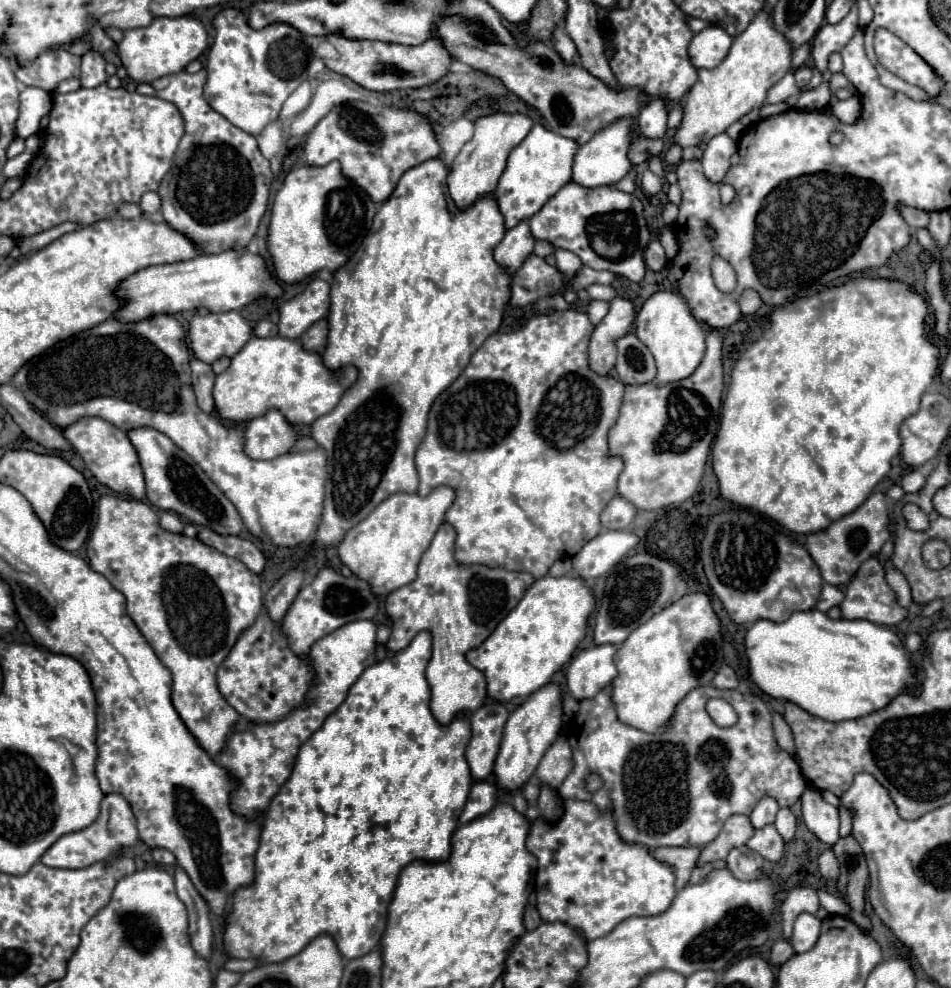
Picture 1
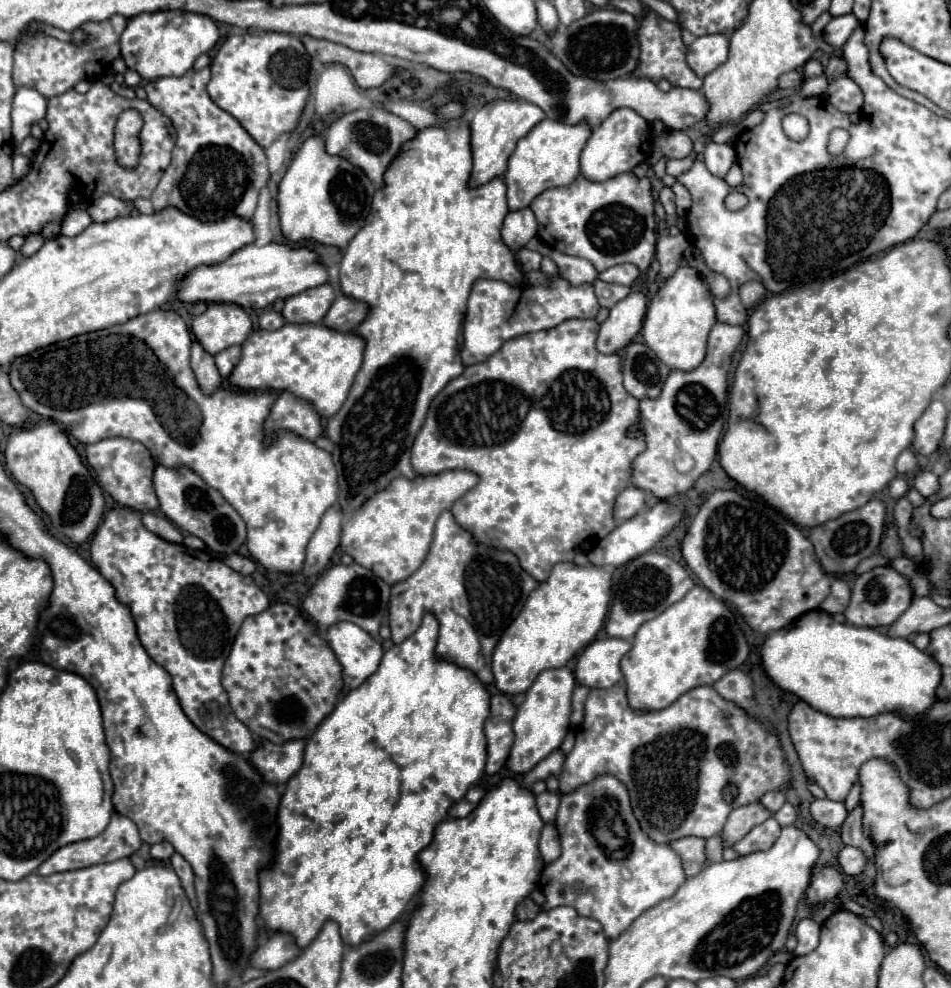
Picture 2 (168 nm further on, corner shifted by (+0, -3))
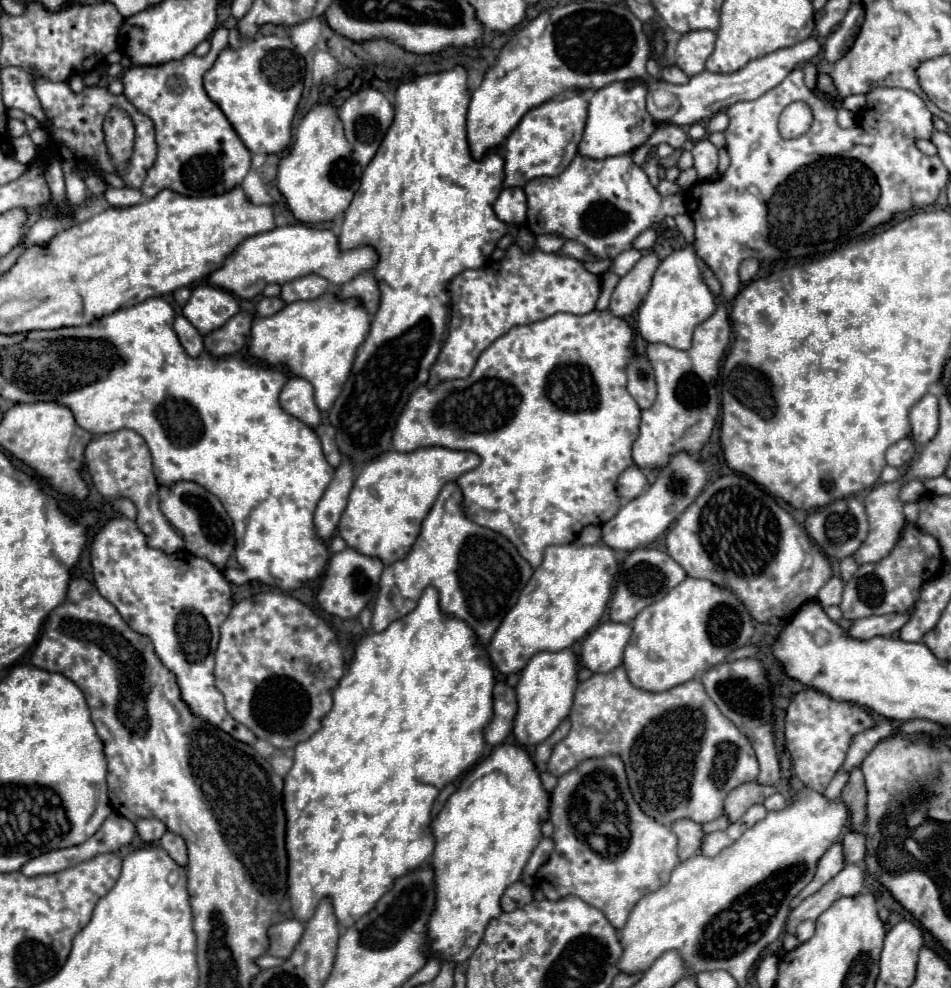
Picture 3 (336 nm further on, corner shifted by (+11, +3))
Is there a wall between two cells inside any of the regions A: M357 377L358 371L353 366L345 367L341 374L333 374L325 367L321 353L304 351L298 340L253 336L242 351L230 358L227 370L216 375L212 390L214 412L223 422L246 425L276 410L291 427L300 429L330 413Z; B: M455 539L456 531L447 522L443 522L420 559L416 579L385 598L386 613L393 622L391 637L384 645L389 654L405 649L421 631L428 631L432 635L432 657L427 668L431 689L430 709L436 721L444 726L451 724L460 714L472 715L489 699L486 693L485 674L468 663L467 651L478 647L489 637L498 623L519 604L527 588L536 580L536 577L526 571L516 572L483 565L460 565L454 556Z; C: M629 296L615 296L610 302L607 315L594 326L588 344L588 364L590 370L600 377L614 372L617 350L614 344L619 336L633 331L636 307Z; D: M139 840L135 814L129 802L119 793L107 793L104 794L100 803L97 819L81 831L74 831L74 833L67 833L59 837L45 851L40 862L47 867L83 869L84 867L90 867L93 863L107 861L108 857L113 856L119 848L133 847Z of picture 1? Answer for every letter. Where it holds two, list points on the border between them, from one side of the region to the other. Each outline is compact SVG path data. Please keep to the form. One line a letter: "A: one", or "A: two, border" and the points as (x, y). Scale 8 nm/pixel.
A: one
B: one
C: one
D: one

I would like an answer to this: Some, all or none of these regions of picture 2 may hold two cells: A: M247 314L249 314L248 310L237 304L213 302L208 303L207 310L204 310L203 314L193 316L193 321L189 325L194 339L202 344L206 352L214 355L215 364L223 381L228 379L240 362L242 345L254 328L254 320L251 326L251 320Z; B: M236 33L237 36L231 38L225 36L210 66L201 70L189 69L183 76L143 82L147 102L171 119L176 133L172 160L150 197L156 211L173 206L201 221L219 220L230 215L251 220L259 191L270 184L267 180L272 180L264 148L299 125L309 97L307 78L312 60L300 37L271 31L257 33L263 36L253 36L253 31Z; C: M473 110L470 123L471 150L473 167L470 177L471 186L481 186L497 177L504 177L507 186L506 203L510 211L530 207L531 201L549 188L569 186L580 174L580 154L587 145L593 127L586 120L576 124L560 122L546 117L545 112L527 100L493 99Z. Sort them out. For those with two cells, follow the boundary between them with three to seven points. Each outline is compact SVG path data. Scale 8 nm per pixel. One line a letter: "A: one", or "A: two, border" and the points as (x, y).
A: two, border (241, 345), (228, 345), (214, 355)
B: two, border (210, 66), (210, 77), (205, 86), (206, 92), (263, 148)
C: two, border (545, 116), (515, 144), (514, 150), (508, 157), (504, 176)

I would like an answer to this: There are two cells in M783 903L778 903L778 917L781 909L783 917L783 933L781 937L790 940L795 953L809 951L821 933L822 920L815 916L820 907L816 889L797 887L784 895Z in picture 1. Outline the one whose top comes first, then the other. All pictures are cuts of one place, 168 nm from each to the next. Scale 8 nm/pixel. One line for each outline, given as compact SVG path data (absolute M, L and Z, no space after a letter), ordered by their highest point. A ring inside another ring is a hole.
M805 886L790 889L784 896L787 899L783 903L778 903L778 917L780 919L780 909L783 917L783 933L780 935L790 940L797 916L800 913L815 914L820 907L820 901L816 889Z
M800 913L795 919L790 937L791 946L795 953L809 951L819 940L821 928L822 920L817 918L815 914Z

